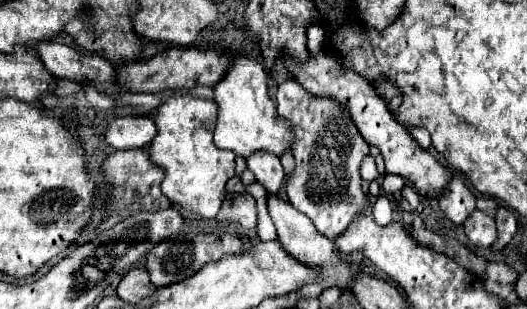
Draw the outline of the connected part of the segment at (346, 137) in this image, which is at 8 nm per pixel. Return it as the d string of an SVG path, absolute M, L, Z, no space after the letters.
M293 79L283 81L279 85L277 111L281 117L291 121L291 127L295 131L295 147L291 149L295 157L295 173L285 181L289 203L303 211L315 223L321 235L327 235L327 239L335 239L335 235L341 235L349 227L349 223L367 209L367 195L361 189L359 167L363 159L369 155L369 143L359 135L351 115L343 111L341 103L327 95L313 95Z

